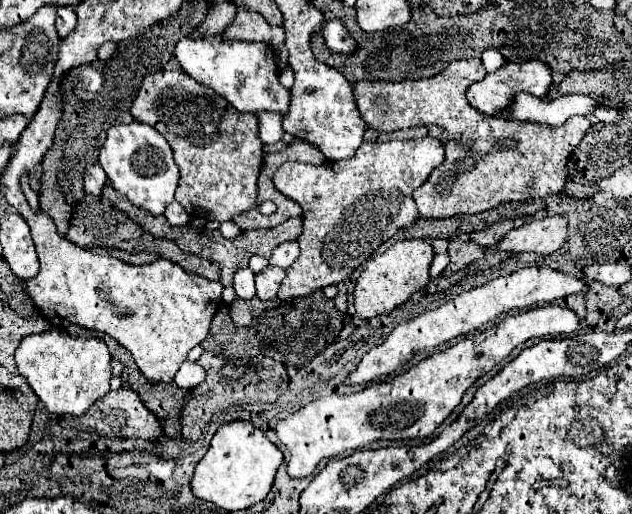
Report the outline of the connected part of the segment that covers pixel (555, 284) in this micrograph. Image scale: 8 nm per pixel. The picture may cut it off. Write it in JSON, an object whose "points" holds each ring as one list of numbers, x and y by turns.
{"points":[[546,266,544,268,522,268,522,270,518,270,506,278,496,278,484,286,472,288,472,290,456,296,454,300,438,306,436,310,424,312,422,316,416,316,412,320,398,324,390,332,390,336,384,340,384,344,380,344,380,346,372,348,370,352,364,354,358,368,354,372,350,372,348,384,350,386,368,384,368,382,374,382,382,376,388,376,390,372,408,364,416,352,432,352,440,344,444,344,444,342,448,342,460,334,470,334,474,330,478,330,480,326,484,326,486,322,492,322,502,312,522,310,522,308,530,308,530,306,536,306,542,302,554,302,556,298,578,294,582,290,586,290,584,280,574,278,574,276,566,276,566,274,550,270]]}

